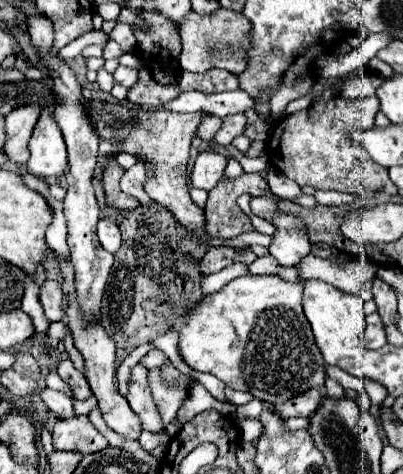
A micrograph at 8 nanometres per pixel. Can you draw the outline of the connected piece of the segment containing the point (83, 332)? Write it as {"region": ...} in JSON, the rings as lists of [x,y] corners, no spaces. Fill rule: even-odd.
{"region":[[[54,252],[54,258],[58,260],[58,268],[62,272],[62,278],[64,278],[64,292],[68,296],[68,324],[70,324],[70,330],[72,330],[72,340],[74,340],[74,348],[82,354],[84,358],[84,376],[94,392],[94,396],[98,398],[98,406],[100,406],[100,412],[106,420],[106,424],[126,436],[126,438],[138,438],[140,432],[142,432],[142,424],[138,420],[138,416],[132,412],[132,408],[128,406],[126,398],[118,394],[118,388],[114,386],[114,376],[116,376],[116,362],[114,362],[114,340],[104,332],[102,324],[94,324],[94,328],[86,328],[86,324],[82,324],[82,316],[78,316],[78,298],[76,298],[76,288],[74,288],[74,268],[68,260],[64,260],[62,256],[58,256]]]}

